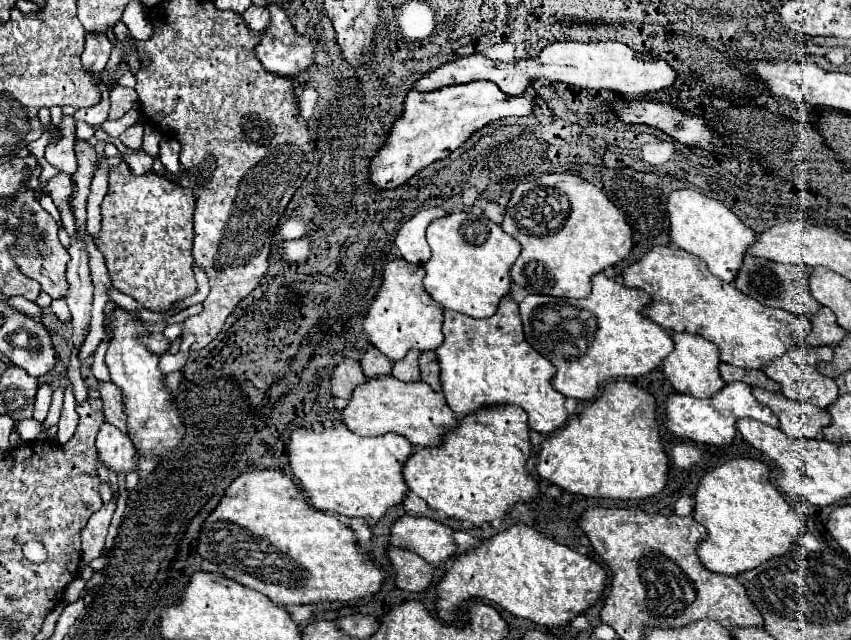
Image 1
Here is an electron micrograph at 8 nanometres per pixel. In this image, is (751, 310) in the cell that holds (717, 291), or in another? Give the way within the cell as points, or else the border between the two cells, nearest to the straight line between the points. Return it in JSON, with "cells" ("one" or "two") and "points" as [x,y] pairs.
{"cells":"one","points":[[734,304]]}

